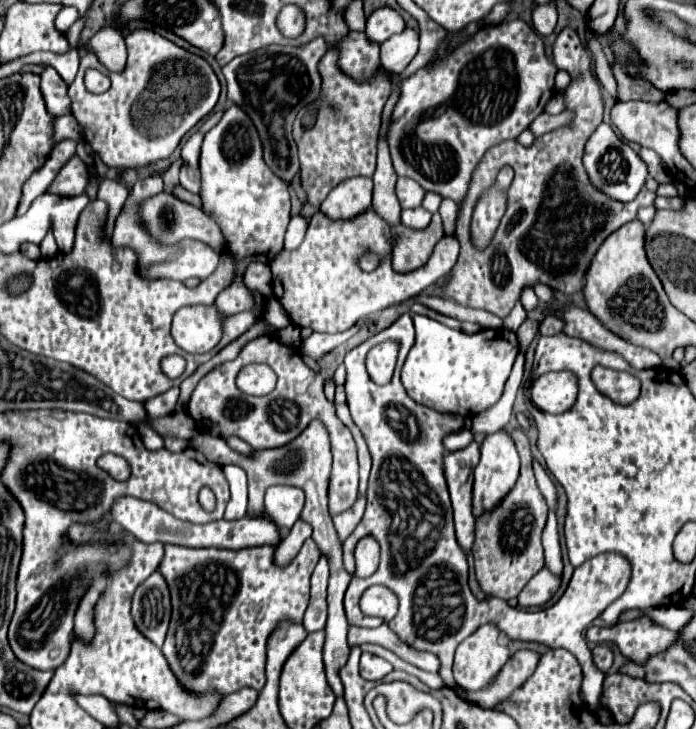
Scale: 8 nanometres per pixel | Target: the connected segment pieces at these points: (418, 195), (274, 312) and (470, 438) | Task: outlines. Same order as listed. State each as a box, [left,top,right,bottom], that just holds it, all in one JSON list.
[[396,178,426,208],[264,300,288,328],[444,430,474,452]]

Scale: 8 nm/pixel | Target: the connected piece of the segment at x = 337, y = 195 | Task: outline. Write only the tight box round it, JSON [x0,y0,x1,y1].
[320,178,372,220]

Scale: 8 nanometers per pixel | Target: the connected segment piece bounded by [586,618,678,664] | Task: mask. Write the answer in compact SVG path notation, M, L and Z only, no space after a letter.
M638 618L632 622L618 623L614 628L591 626L587 629L588 642L616 644L620 652L637 664L643 664L656 652L676 642L678 632L660 628L648 618Z

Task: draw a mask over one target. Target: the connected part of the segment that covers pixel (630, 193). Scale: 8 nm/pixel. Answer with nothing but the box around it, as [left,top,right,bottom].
[582,122,648,202]

